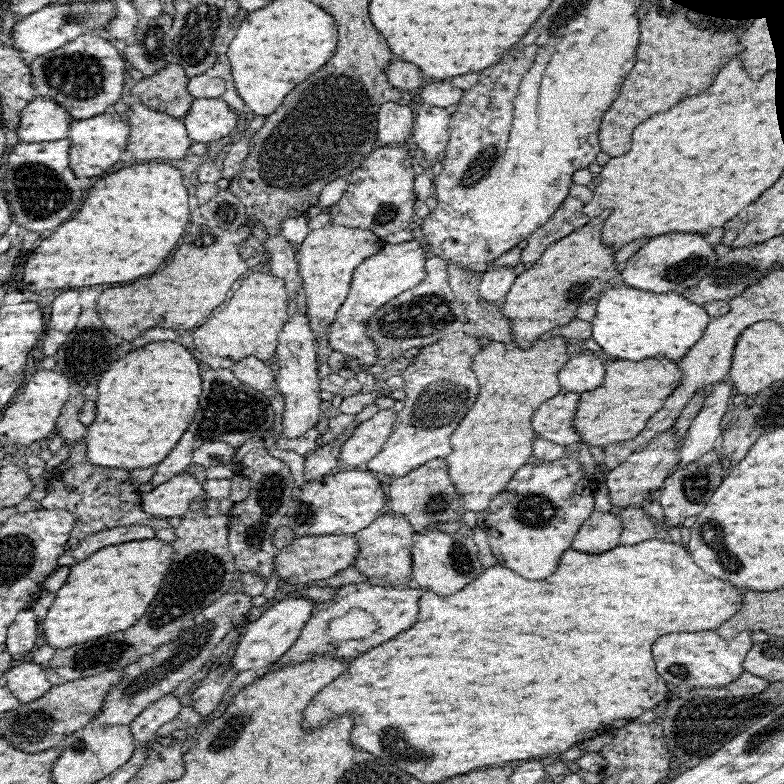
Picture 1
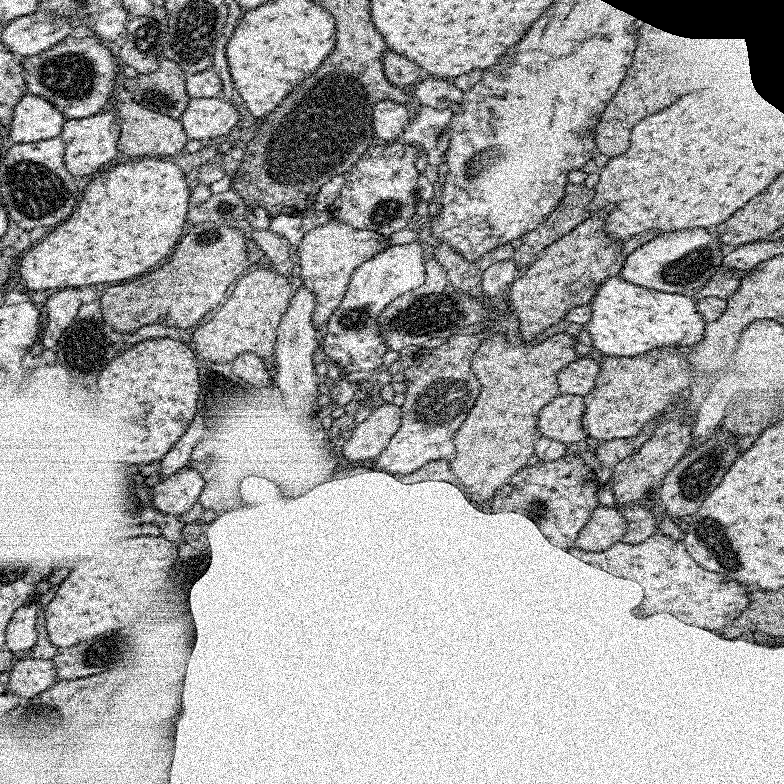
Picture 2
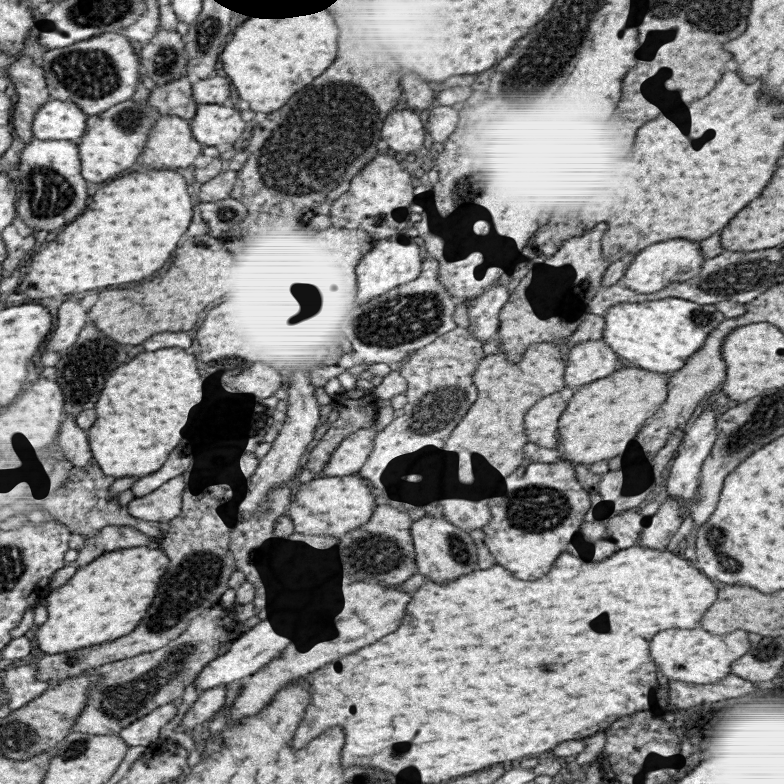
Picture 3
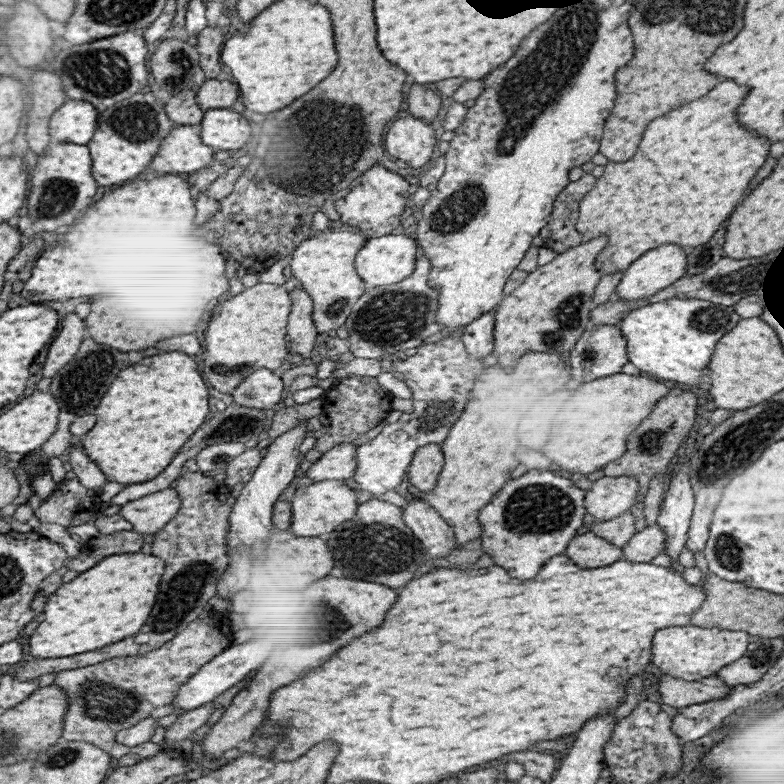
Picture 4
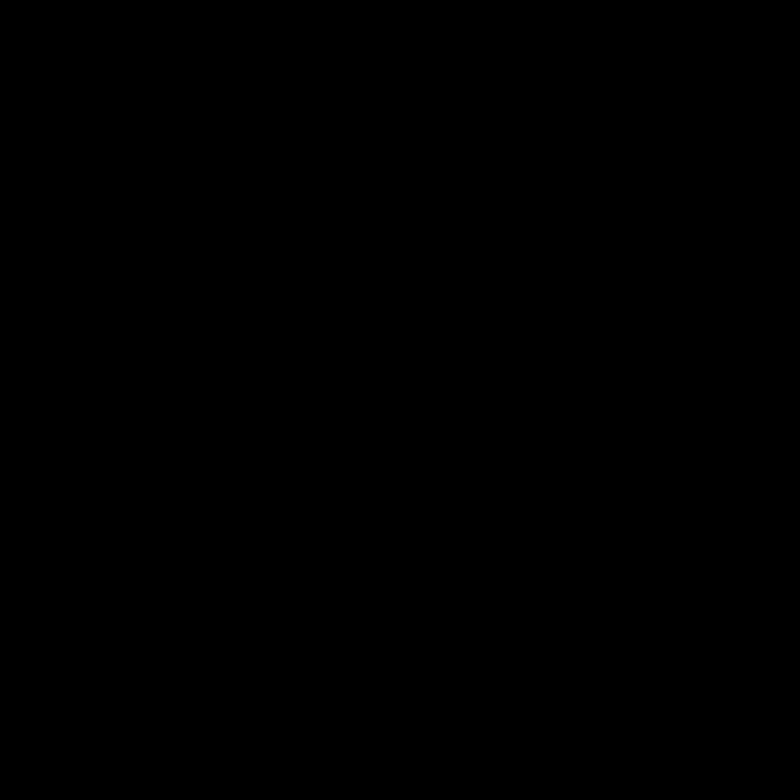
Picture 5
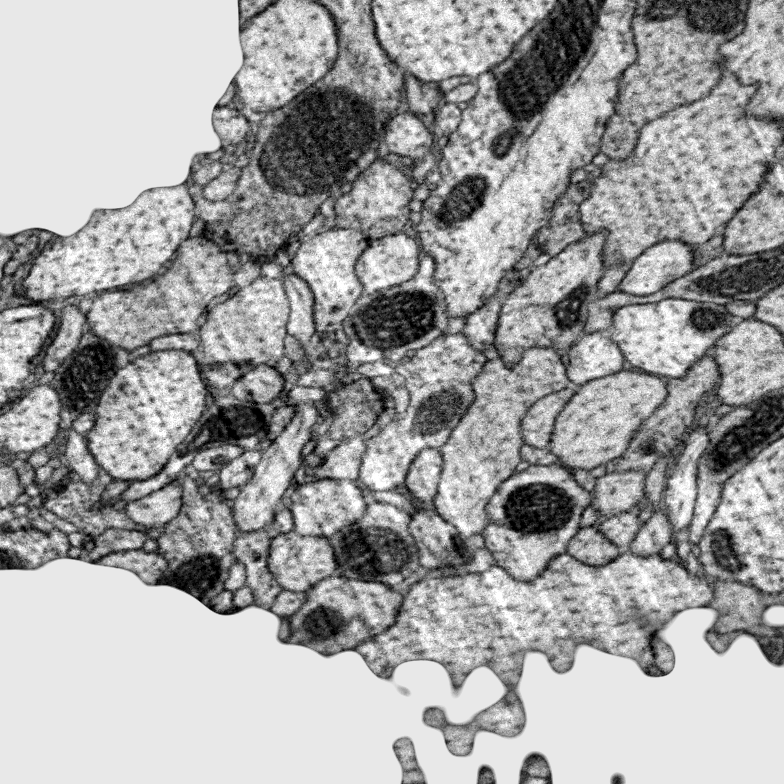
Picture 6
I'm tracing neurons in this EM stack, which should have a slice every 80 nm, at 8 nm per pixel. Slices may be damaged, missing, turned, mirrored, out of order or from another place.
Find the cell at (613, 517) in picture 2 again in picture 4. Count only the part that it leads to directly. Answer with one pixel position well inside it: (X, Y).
(588, 552)

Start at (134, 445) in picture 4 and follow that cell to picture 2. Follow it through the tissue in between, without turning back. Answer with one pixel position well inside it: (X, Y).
(148, 398)

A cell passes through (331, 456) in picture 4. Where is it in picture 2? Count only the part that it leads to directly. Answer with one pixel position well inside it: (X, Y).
(369, 438)

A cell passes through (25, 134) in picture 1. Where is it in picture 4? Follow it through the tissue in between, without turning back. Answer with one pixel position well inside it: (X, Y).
(76, 122)

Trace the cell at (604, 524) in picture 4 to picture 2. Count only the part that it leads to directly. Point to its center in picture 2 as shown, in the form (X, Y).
(642, 523)

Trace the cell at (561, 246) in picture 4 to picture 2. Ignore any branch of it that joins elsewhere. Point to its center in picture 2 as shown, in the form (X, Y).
(572, 209)

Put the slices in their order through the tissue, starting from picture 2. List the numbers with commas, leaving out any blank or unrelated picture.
2, 1, 3, 6, 4

